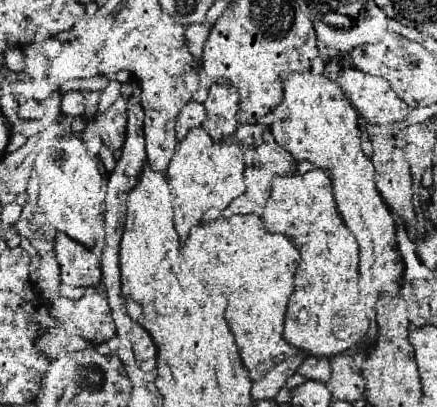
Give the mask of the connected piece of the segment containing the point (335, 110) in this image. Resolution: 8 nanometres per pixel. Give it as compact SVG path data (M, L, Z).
M294 72L284 80L284 96L278 106L272 110L274 122L270 126L270 132L274 134L276 142L290 154L294 154L298 160L310 160L314 166L326 170L332 178L334 198L338 204L338 210L344 218L344 224L348 230L358 238L360 242L360 286L358 286L358 298L362 308L368 316L374 316L374 304L380 294L384 292L398 292L400 280L404 272L404 264L400 260L400 254L396 250L396 214L388 208L384 198L376 190L376 170L374 162L364 156L362 152L362 129L359 124L360 114L354 110L354 104L346 98L342 88L334 84L324 74L312 74L312 72Z

